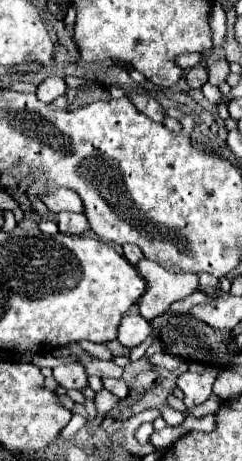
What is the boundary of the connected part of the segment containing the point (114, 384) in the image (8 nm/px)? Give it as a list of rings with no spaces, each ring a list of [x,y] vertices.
[[[103,379],[103,387],[105,387],[107,391],[111,391],[113,395],[117,395],[119,399],[127,397],[127,393],[129,393],[127,383],[121,381],[121,379]]]

